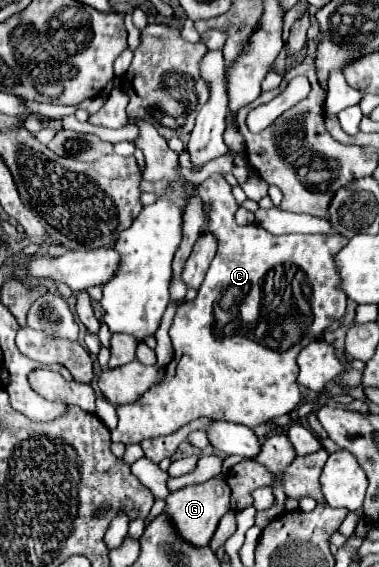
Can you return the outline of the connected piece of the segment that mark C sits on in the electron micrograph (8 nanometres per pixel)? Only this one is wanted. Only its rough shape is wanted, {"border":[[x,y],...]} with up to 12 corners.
{"border":[[199,185],[217,255],[169,329],[163,383],[113,443],[301,403],[299,351],[345,313],[347,237],[239,227]]}

